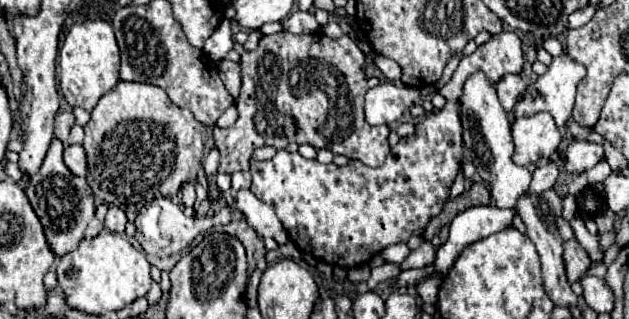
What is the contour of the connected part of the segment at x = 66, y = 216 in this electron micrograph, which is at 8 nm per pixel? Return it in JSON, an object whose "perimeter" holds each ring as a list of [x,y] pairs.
{"perimeter":[[[54,138],[48,148],[48,154],[42,162],[42,168],[38,170],[38,174],[34,174],[30,178],[28,188],[26,188],[26,196],[28,196],[36,216],[42,222],[46,240],[48,240],[50,250],[54,252],[56,260],[62,258],[64,254],[72,252],[74,248],[78,248],[78,242],[84,238],[88,222],[94,218],[92,188],[88,186],[86,178],[78,178],[66,168],[66,164],[62,160],[62,148],[64,148],[62,142],[58,138]]]}

